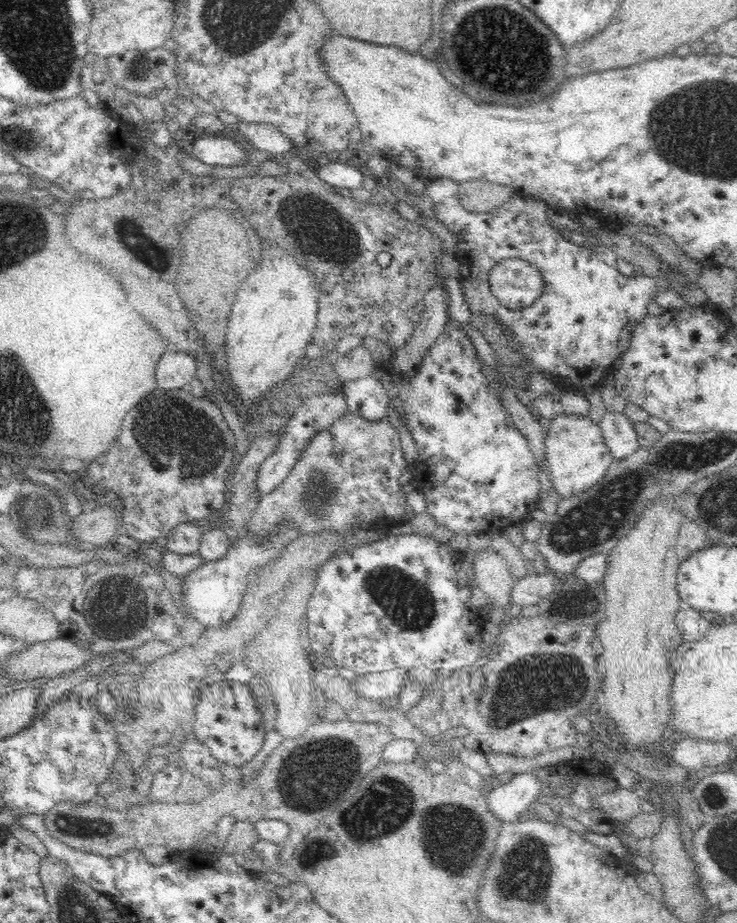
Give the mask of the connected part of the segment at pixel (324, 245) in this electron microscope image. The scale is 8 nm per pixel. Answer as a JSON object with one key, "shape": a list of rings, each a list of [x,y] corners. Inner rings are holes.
{"shape":[[[292,158],[292,168],[288,170],[288,176],[279,175],[279,176],[246,176],[243,178],[232,178],[230,181],[230,190],[229,195],[233,199],[236,204],[238,204],[241,210],[245,212],[245,218],[247,218],[248,222],[251,224],[251,233],[255,233],[258,238],[262,238],[264,242],[276,242],[280,248],[284,248],[284,250],[288,250],[288,254],[292,254],[292,256],[296,256],[298,258],[298,262],[302,262],[306,268],[310,269],[310,273],[316,276],[315,278],[315,287],[316,291],[318,291],[318,314],[317,314],[317,324],[316,328],[313,332],[312,340],[306,345],[304,354],[311,359],[330,359],[332,355],[335,354],[338,340],[342,340],[345,336],[350,335],[360,335],[362,338],[366,338],[366,336],[370,336],[370,338],[377,338],[379,341],[383,341],[387,343],[391,352],[396,352],[398,348],[404,348],[406,346],[406,342],[412,338],[412,334],[414,334],[414,330],[416,330],[416,326],[420,324],[420,316],[418,316],[418,312],[416,312],[416,304],[423,300],[424,296],[426,296],[426,292],[430,290],[430,288],[436,285],[436,271],[439,269],[439,259],[442,257],[444,253],[444,245],[443,241],[436,235],[436,233],[432,232],[430,229],[422,226],[419,227],[416,225],[414,221],[410,221],[407,219],[403,219],[400,217],[398,211],[395,209],[394,204],[376,205],[372,204],[371,201],[358,201],[354,196],[344,196],[336,193],[334,191],[334,187],[330,186],[327,182],[324,182],[316,172],[312,172],[312,170],[308,170],[308,166],[312,166],[313,164],[306,164],[300,160],[300,158]],[[380,252],[388,252],[388,254],[392,255],[390,265],[386,268],[380,267],[380,264],[376,261],[376,256],[380,254]],[[344,268],[352,268],[354,270],[354,280],[352,282],[345,282],[342,278],[342,270]]]}

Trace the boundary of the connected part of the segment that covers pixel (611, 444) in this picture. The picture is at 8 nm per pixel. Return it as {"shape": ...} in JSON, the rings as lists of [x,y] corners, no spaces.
{"shape":[[[608,411],[599,425],[614,459],[622,460],[640,448],[633,421],[624,413]]]}

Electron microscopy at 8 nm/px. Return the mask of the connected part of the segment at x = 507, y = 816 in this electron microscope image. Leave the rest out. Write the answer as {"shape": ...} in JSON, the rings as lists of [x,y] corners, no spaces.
{"shape":[[[534,773],[515,774],[512,780],[495,784],[488,791],[488,809],[502,823],[516,821],[540,794],[540,779]]]}

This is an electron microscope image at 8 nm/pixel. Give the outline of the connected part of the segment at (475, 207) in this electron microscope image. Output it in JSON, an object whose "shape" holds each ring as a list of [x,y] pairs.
{"shape":[[[484,179],[466,180],[458,185],[460,202],[470,212],[490,212],[502,206],[503,202],[514,195],[509,186],[502,186]]]}

